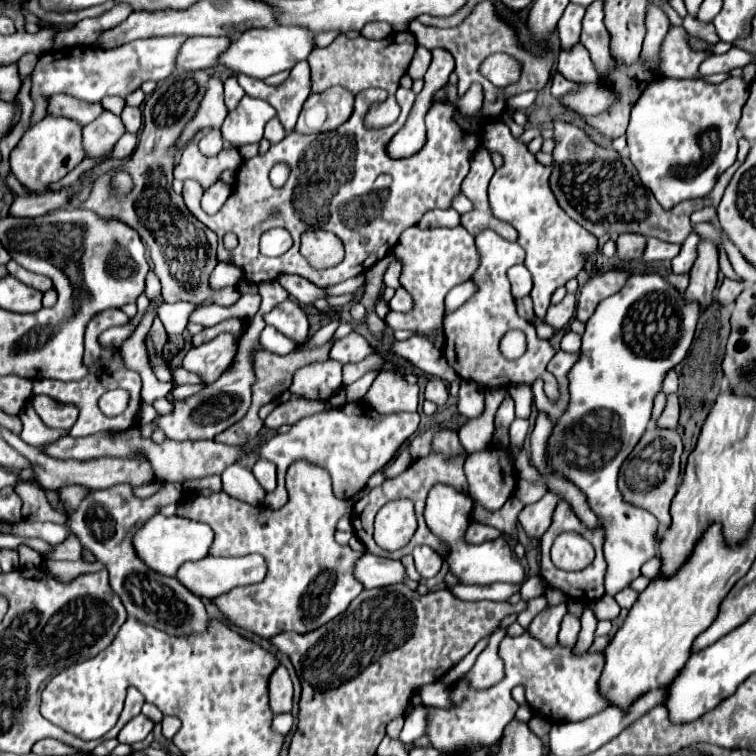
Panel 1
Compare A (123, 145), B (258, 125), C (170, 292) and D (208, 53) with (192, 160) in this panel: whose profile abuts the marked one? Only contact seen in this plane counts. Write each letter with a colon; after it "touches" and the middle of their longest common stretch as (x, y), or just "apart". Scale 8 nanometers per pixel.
A: apart
B: touches (232, 146)
C: touches (173, 168)
D: apart

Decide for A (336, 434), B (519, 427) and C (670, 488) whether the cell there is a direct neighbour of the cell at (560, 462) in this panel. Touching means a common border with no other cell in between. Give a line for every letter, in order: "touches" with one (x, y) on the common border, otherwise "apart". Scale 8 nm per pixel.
A: apart
B: apart
C: touches (621, 492)

